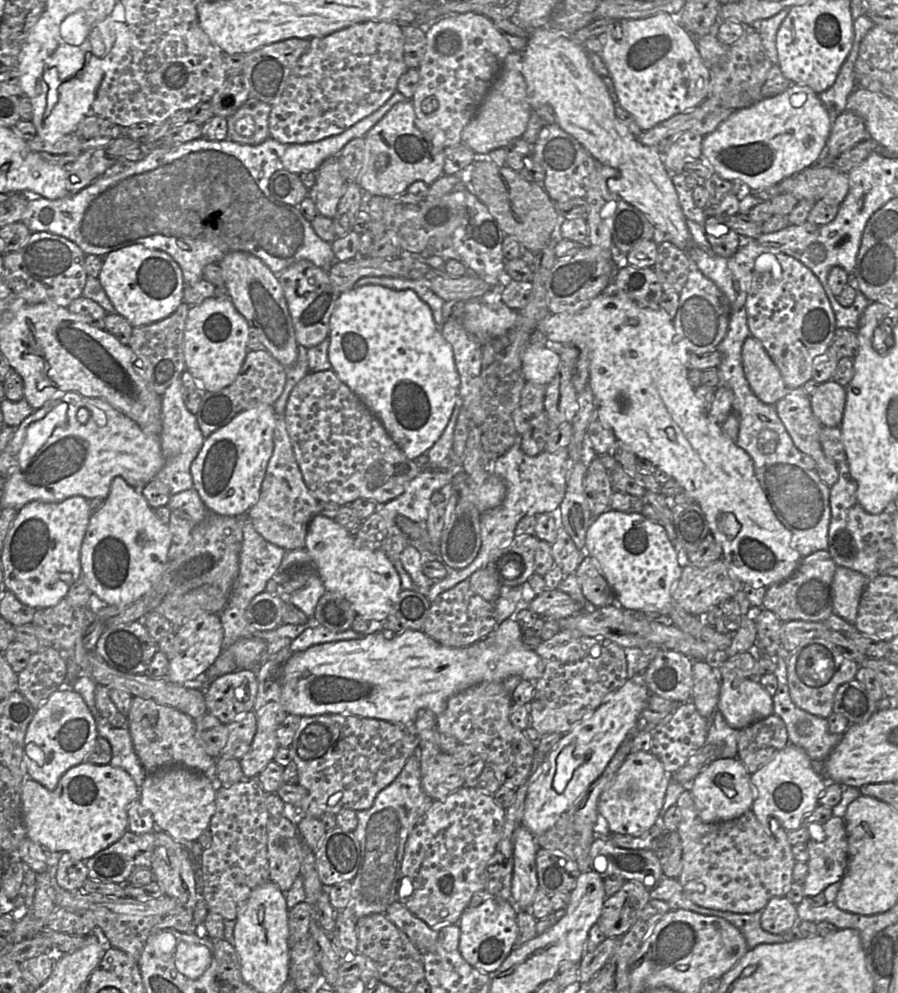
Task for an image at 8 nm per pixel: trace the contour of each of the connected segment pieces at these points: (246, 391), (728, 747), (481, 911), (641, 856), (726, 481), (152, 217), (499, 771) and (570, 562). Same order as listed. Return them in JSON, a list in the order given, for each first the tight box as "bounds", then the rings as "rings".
[{"bounds":[196,350,286,438],"rings":[[[267,350],[248,351],[236,380],[228,387],[206,393],[196,414],[197,423],[204,438],[227,425],[242,411],[259,406],[274,406],[286,383],[286,369]]]},{"bounds":[705,709,739,758],"rings":[[[718,709],[708,719],[709,729],[705,743],[718,746],[720,758],[737,758],[739,730],[729,726]]]},{"bounds":[458,896,519,973],"rings":[[[488,896],[475,908],[466,908],[458,926],[460,929],[459,952],[467,963],[482,972],[493,973],[514,950],[518,934],[517,913],[519,909],[512,900]]]},{"bounds":[590,837,664,891],"rings":[[[595,837],[590,847],[590,869],[604,879],[619,875],[626,881],[637,881],[648,891],[664,876],[652,849],[620,848],[609,837]]]},{"bounds":[537,291,802,588],"rings":[[[604,291],[590,301],[590,303],[575,313],[550,313],[544,318],[537,328],[547,337],[549,342],[561,344],[586,344],[589,352],[589,378],[588,386],[591,388],[594,396],[594,407],[597,407],[599,413],[613,431],[615,438],[623,442],[637,456],[649,460],[656,468],[664,471],[672,479],[676,480],[692,500],[697,503],[704,512],[710,533],[715,537],[722,547],[722,559],[724,560],[731,576],[743,584],[753,588],[769,587],[789,578],[798,567],[802,557],[791,546],[792,534],[777,519],[771,505],[760,486],[755,475],[754,465],[751,457],[735,442],[730,440],[722,432],[721,426],[713,422],[705,409],[704,404],[695,395],[695,388],[688,382],[688,356],[683,342],[675,330],[673,319],[662,308],[649,309],[642,308],[636,302],[631,300],[623,292]]]},{"bounds":[21,91,408,286],"rings":[[[398,91],[395,93],[377,110],[370,115],[364,117],[344,132],[324,138],[316,142],[305,144],[283,144],[272,138],[268,138],[258,145],[239,144],[228,140],[227,138],[221,141],[211,141],[204,137],[190,140],[183,144],[175,145],[171,149],[157,149],[147,152],[144,158],[138,162],[117,162],[115,163],[102,177],[94,181],[90,186],[81,190],[80,192],[67,195],[60,199],[50,200],[39,195],[28,197],[28,204],[24,210],[21,222],[31,231],[48,232],[51,234],[64,237],[75,243],[85,255],[95,255],[100,258],[106,257],[109,253],[133,246],[143,245],[150,250],[160,250],[170,255],[181,268],[185,286],[194,285],[199,280],[203,279],[203,269],[208,264],[218,264],[222,258],[231,252],[245,252],[260,259],[274,274],[280,274],[290,265],[301,260],[307,260],[315,266],[328,269],[337,261],[333,251],[332,245],[329,242],[322,240],[313,230],[309,221],[300,213],[298,207],[291,206],[275,199],[269,191],[270,177],[278,170],[287,170],[289,172],[300,175],[304,171],[315,172],[319,166],[327,158],[337,156],[343,147],[352,139],[364,138],[367,132],[389,111],[389,109],[398,102],[404,102],[408,99]]]},{"bounds":[436,682,536,789],"rings":[[[481,682],[449,698],[445,710],[436,716],[436,726],[439,733],[454,737],[490,765],[501,785],[516,789],[530,776],[536,747],[511,724],[510,707],[511,695],[502,682]]]},{"bounds":[551,524,589,575],"rings":[[[562,524],[556,528],[556,540],[551,545],[554,562],[565,575],[575,574],[582,560],[589,556],[587,552],[580,551]]]}]

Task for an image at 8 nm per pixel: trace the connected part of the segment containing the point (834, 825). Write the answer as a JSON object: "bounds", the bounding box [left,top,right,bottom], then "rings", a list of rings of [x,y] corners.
{"bounds":[802,816,848,906],"rings":[[[832,816],[823,823],[809,824],[807,829],[809,858],[807,876],[802,884],[804,896],[809,897],[816,906],[833,903],[848,864],[847,831],[843,818]]]}

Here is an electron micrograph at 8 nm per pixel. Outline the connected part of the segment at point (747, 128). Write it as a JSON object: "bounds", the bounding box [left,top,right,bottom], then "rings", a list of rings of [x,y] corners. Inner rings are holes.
{"bounds":[702,84,832,190],"rings":[[[791,84],[778,95],[733,111],[713,132],[703,136],[702,157],[721,178],[728,181],[740,180],[751,190],[760,190],[812,166],[825,151],[831,127],[832,122],[818,94],[809,86]]]}

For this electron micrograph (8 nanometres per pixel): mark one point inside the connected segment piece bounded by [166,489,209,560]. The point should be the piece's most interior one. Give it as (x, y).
(187, 510)

